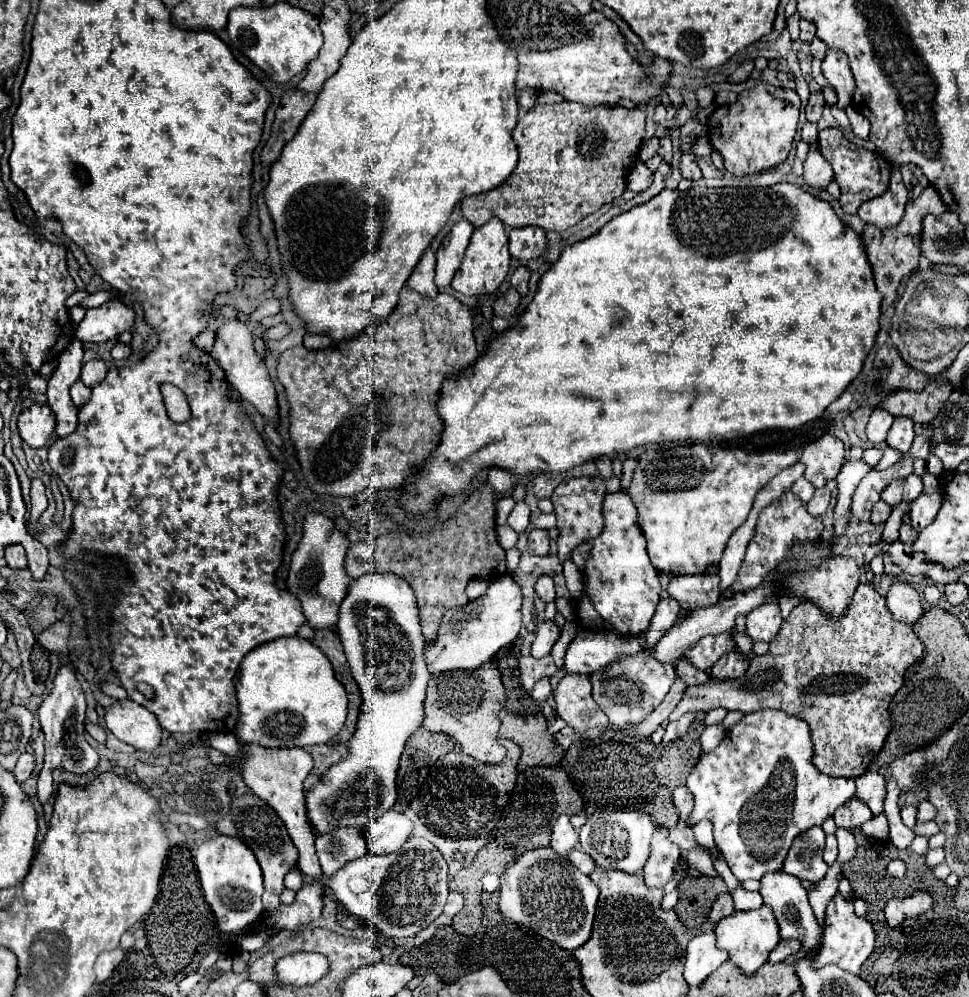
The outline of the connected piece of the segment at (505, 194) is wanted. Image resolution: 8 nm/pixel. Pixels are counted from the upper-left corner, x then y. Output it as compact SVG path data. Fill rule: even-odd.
M561 102L561 104L535 104L523 118L519 118L513 138L519 146L519 164L513 174L497 188L467 196L461 202L463 216L479 228L491 218L499 218L507 228L523 228L523 226L539 226L547 232L563 232L585 216L597 212L603 204L613 202L625 190L625 174L629 166L637 160L637 150L641 146L645 134L645 112L623 106L593 106L585 108L577 102Z

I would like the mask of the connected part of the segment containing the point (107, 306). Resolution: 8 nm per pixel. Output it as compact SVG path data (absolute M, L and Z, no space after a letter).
M109 300L99 308L87 310L83 322L77 326L75 336L83 342L107 342L133 326L135 314L119 300Z

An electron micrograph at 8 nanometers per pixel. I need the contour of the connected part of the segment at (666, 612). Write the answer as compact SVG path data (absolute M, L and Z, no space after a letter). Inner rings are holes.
M663 598L663 600L659 602L659 606L657 606L657 612L655 612L655 616L653 616L651 628L647 630L647 634L641 634L641 638L639 638L641 646L643 646L645 650L651 648L651 646L657 642L657 640L653 640L653 636L655 636L655 638L661 638L661 636L679 620L679 616L681 616L681 606L677 604L677 600Z

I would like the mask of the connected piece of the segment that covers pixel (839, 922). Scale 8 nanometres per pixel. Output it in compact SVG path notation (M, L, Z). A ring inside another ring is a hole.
M839 892L831 898L825 910L825 934L819 946L819 952L813 960L813 968L823 968L827 964L837 964L839 968L859 976L861 974L861 964L869 958L869 954L875 948L875 934L871 924L865 918L855 916L853 904L847 902Z

